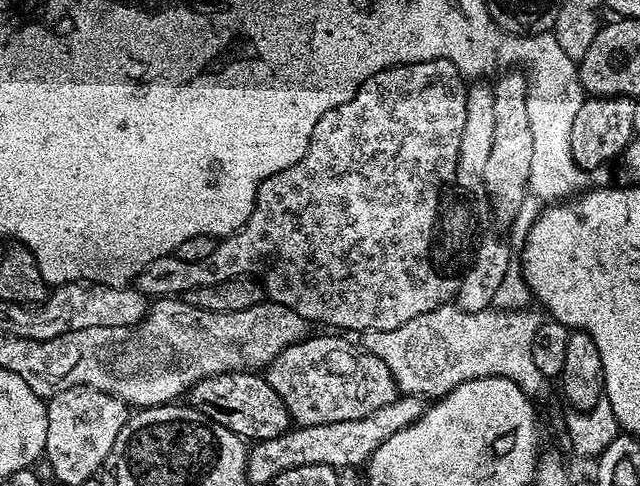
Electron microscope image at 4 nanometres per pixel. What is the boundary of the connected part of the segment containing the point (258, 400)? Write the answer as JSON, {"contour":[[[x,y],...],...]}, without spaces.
{"contour":[[[245,369],[213,373],[192,384],[192,395],[192,406],[246,441],[273,439],[290,430],[289,410],[285,408],[275,389],[271,389],[271,385],[260,374]]]}

